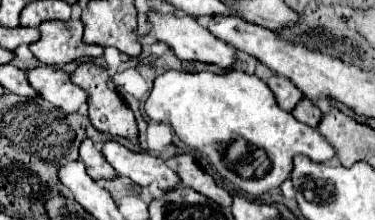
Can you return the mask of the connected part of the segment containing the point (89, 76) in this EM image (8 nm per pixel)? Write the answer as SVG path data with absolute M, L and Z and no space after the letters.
M79 62L79 66L75 68L75 72L69 74L71 82L85 88L87 92L87 112L89 112L89 120L91 124L111 136L123 136L123 138L133 138L137 136L137 124L135 124L135 116L131 112L131 108L123 102L123 98L119 96L119 92L115 90L115 84L111 80L111 76L105 72L105 68L93 64L93 62Z

